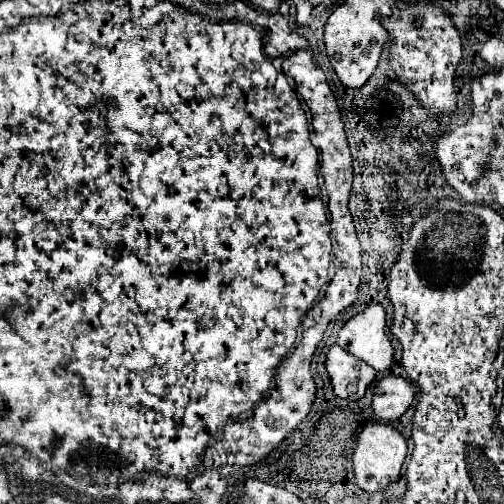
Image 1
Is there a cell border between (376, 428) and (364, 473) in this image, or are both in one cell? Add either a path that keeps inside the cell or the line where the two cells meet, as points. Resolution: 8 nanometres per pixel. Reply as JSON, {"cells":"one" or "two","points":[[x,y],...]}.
{"cells":"one","points":[[370,451]]}

